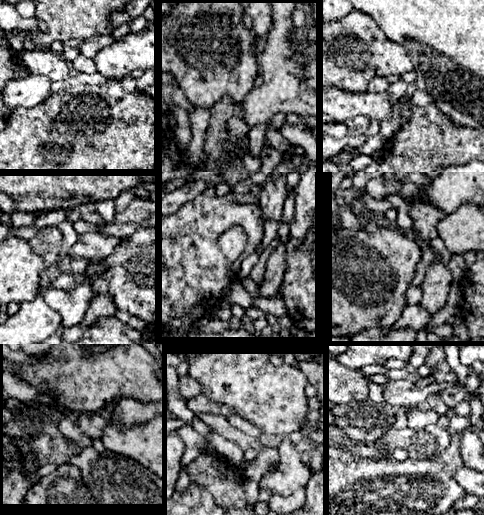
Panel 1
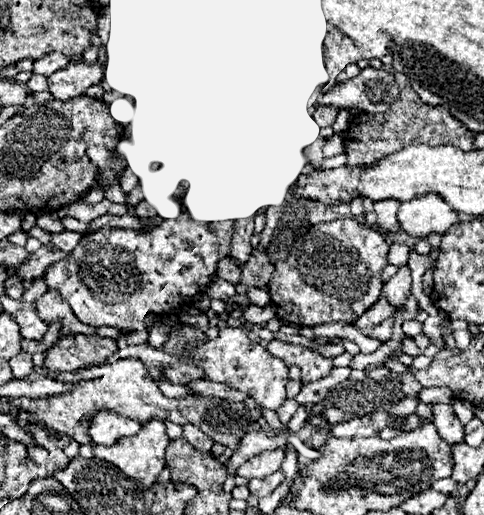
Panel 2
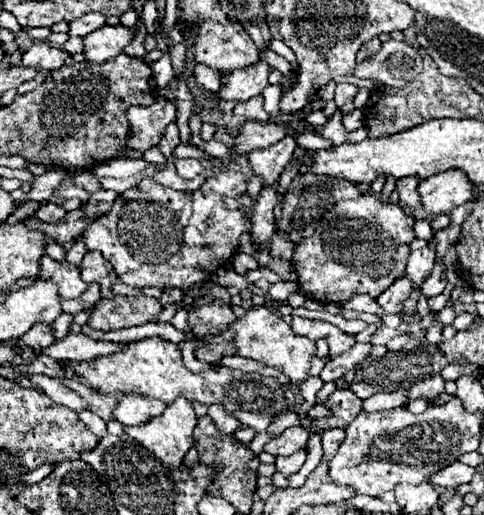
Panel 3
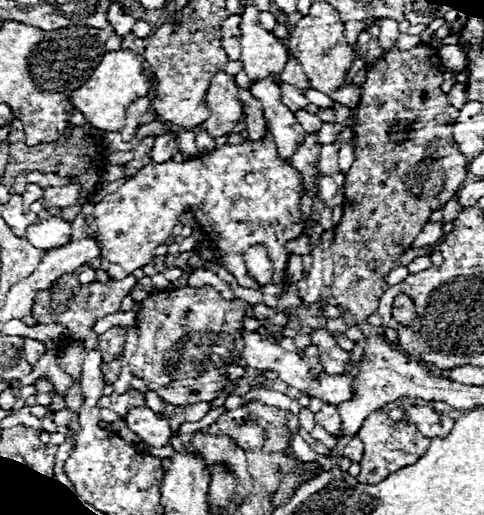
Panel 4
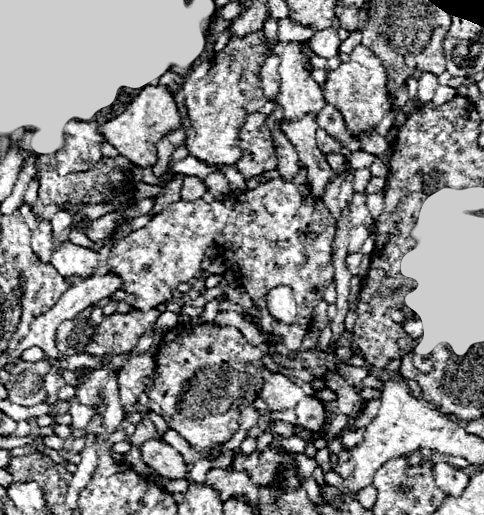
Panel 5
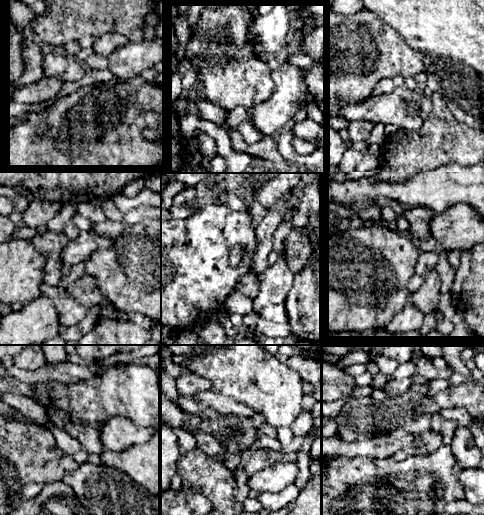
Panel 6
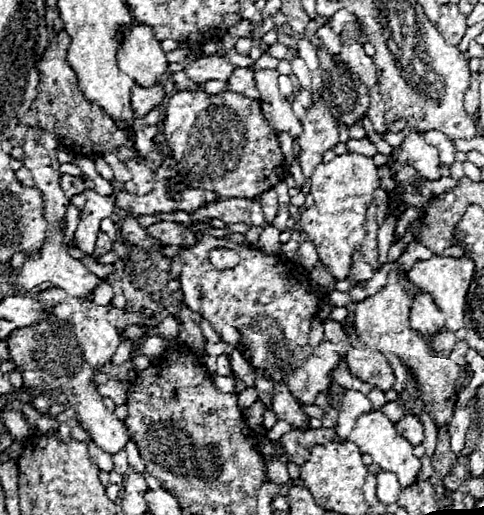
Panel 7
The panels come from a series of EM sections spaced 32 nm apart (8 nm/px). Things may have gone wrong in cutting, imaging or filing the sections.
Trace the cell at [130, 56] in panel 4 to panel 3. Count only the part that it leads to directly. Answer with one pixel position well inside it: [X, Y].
[169, 436]

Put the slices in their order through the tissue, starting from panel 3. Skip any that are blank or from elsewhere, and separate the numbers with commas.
3, 2, 6, 7, 1, 5, 4

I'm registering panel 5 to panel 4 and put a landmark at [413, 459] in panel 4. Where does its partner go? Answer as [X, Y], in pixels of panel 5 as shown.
[426, 511]

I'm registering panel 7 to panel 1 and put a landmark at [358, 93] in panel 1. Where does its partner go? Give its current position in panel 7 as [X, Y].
[37, 192]

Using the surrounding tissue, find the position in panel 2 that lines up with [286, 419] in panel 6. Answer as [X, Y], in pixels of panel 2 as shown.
[272, 403]

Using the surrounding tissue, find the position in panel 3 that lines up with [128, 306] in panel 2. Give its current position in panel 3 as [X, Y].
[170, 264]

